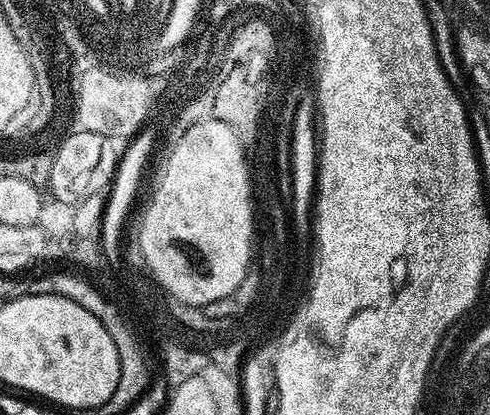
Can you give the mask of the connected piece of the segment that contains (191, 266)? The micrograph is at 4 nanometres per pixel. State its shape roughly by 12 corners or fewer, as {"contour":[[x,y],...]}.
{"contour":[[183,129],[136,233],[183,306],[252,267],[246,156]]}

